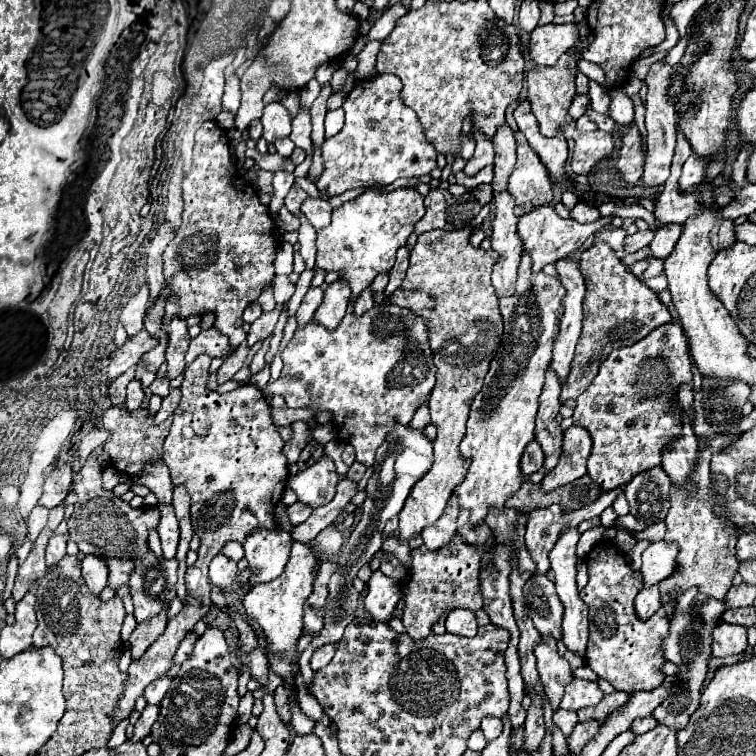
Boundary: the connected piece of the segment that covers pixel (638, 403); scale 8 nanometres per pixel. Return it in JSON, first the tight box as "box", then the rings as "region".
{"box":[574,323,692,489],"region":[[[680,323],[656,327],[642,343],[616,349],[602,361],[592,385],[576,399],[574,425],[590,431],[594,447],[588,459],[588,475],[604,489],[626,485],[634,475],[662,461],[660,449],[680,435],[680,411],[668,405],[680,383],[692,381],[686,335]]]}

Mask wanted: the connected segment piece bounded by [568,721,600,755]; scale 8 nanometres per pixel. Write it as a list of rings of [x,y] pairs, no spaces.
[[[584,721],[584,723],[578,723],[568,739],[568,747],[570,751],[574,751],[574,755],[578,755],[578,751],[582,751],[582,747],[588,743],[590,735],[594,735],[594,731],[598,731],[600,723],[598,721]]]

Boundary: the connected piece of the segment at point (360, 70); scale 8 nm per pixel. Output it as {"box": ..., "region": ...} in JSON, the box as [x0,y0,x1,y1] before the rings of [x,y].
{"box":[354,41,380,81],"region":[[[370,41],[362,53],[358,53],[358,67],[354,71],[354,77],[358,81],[362,79],[372,79],[376,75],[376,55],[380,51],[380,41]]]}

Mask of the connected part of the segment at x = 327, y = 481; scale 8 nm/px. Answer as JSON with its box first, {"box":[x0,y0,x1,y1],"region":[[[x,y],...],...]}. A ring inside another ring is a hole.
{"box":[288,457,340,507],"region":[[[322,457],[310,469],[290,477],[288,487],[298,495],[298,501],[310,507],[320,507],[330,503],[338,481],[340,479],[338,479],[334,461],[328,457]]]}

